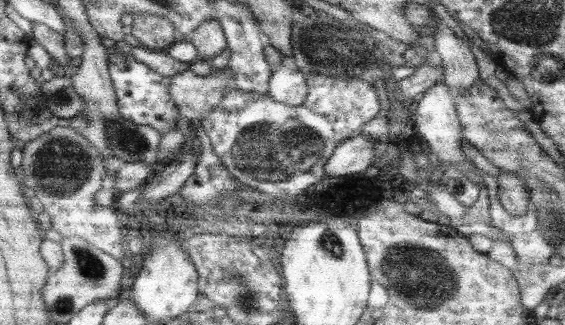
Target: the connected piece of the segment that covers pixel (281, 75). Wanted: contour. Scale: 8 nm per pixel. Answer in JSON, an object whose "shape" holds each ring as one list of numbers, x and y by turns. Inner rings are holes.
{"shape":[[282,62,282,66,271,73,267,93,277,102,289,106,300,105,307,96,306,75,291,62]]}

